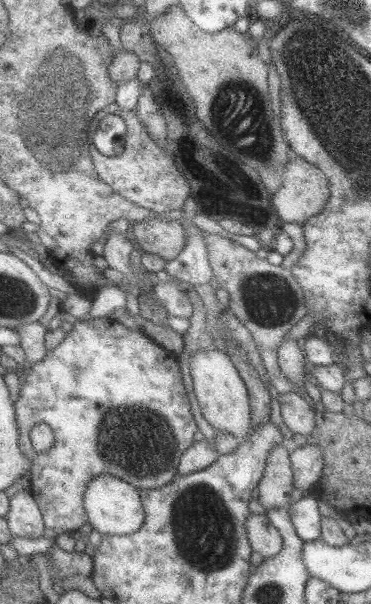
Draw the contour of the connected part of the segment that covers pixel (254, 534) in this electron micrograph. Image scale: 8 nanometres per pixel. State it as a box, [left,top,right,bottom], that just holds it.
[245,513,283,558]

